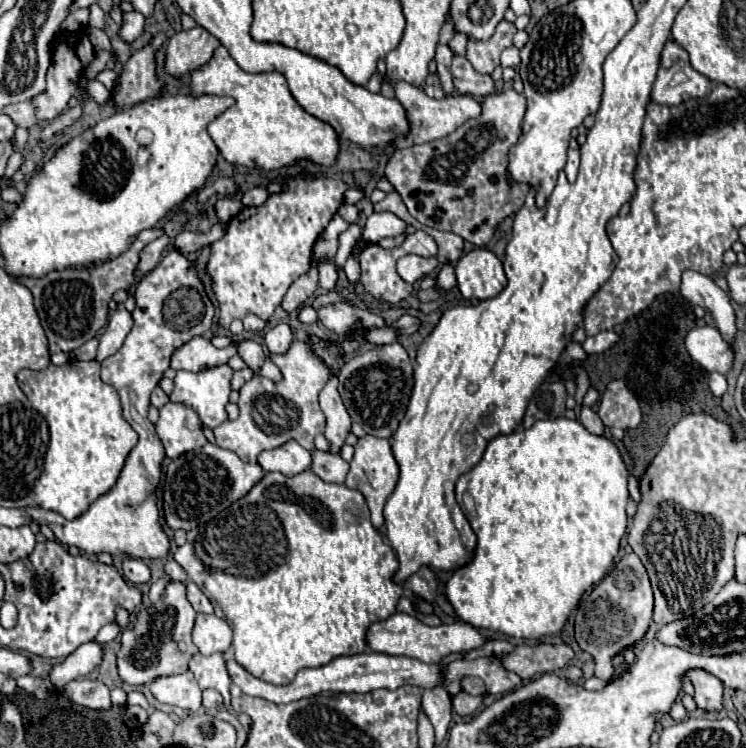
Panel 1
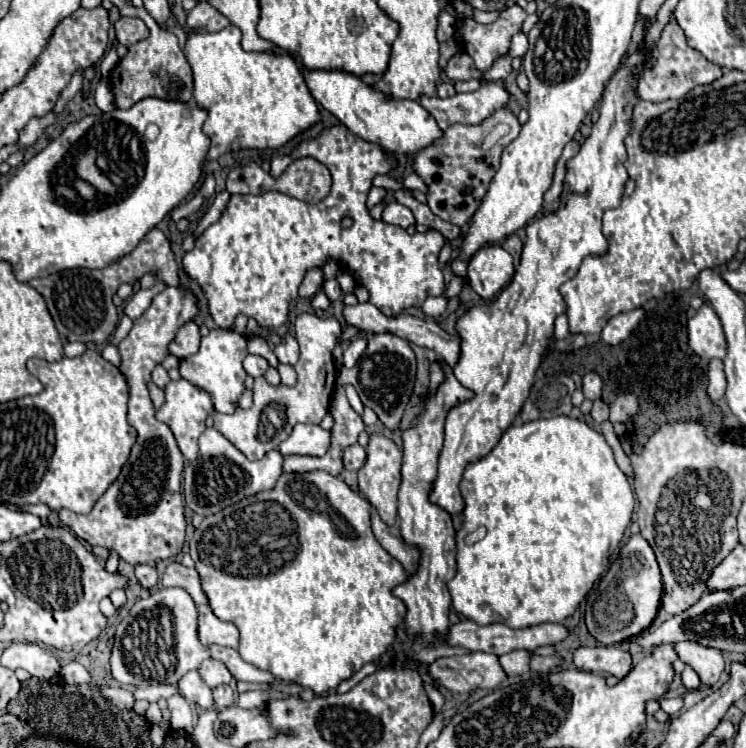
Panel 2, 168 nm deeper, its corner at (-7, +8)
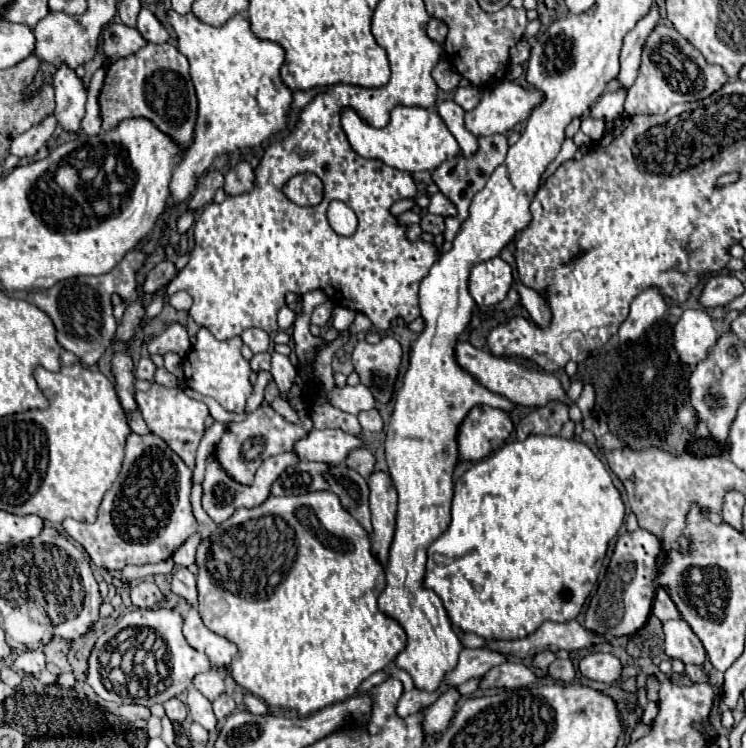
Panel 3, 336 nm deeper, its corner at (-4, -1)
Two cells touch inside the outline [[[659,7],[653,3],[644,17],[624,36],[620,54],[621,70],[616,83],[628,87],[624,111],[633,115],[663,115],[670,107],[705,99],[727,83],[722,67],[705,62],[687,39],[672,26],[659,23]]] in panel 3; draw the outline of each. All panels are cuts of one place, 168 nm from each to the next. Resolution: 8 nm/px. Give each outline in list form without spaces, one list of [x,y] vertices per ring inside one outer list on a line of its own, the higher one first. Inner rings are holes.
[[[653,3],[644,17],[641,17],[635,27],[624,36],[620,54],[621,70],[617,75],[616,83],[631,88],[639,71],[642,51],[647,38],[659,24],[659,7]]]
[[[659,23],[643,47],[637,78],[631,88],[628,88],[624,111],[628,116],[663,115],[675,104],[709,97],[728,80],[729,77],[723,72],[722,67],[705,62],[701,52],[677,30]]]

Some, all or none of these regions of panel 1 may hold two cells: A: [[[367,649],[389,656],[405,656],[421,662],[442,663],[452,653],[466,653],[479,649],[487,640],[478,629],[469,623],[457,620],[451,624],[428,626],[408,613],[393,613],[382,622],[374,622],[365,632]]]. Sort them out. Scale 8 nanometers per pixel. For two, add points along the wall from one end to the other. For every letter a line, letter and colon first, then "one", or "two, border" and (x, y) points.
A: one

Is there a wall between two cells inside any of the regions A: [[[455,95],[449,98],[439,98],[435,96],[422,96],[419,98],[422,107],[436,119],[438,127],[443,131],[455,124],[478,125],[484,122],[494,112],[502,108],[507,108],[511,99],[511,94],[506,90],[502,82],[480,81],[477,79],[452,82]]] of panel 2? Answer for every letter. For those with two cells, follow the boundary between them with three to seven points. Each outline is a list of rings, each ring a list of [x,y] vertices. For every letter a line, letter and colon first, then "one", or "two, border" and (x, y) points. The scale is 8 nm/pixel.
A: two, border (483, 81), (473, 91), (455, 93)

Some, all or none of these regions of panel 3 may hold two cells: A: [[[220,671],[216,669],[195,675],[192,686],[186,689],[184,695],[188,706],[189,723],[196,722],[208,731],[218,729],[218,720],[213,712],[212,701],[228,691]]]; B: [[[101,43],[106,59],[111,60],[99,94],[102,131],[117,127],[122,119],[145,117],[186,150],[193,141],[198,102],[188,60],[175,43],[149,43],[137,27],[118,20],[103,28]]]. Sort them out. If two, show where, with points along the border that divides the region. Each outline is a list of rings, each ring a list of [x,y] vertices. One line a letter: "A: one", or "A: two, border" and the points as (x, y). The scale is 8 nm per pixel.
A: two, border (192, 686), (202, 694), (211, 702)
B: two, border (148, 42), (134, 53), (122, 56), (111, 62)

